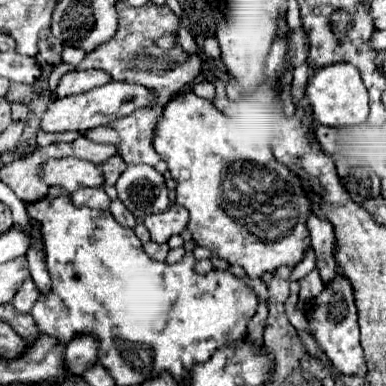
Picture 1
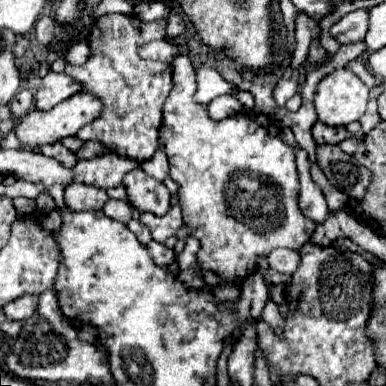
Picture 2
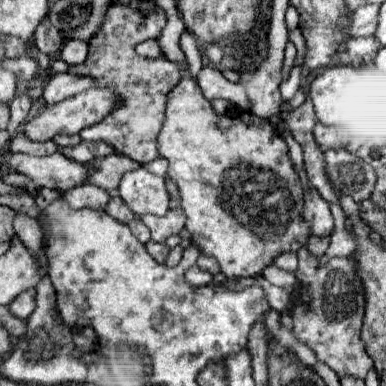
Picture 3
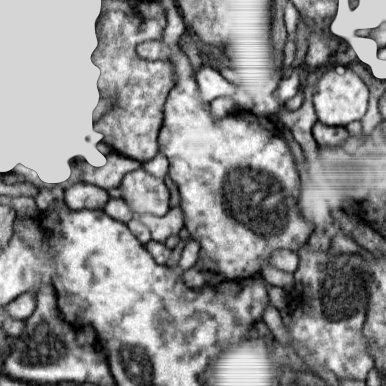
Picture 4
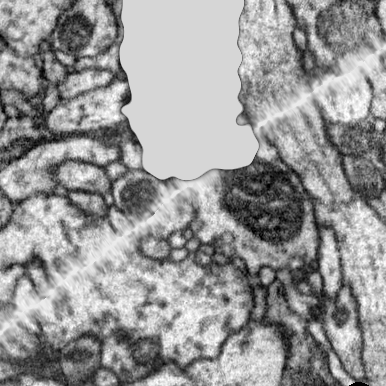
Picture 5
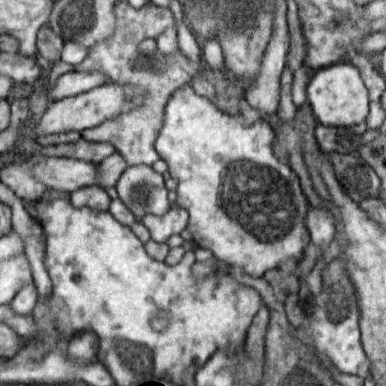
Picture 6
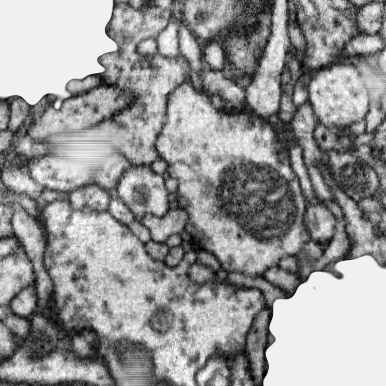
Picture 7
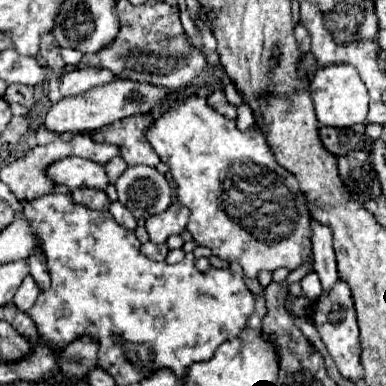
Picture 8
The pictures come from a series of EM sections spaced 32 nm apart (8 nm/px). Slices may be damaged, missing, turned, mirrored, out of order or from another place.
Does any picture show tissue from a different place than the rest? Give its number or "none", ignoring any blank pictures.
none

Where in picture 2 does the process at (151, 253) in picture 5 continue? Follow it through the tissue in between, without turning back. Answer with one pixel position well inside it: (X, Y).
(162, 256)

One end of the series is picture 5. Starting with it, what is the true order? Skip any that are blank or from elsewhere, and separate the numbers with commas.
5, 8, 1, 6, 7, 3, 4, 2

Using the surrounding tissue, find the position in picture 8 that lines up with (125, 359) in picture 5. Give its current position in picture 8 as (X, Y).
(121, 362)

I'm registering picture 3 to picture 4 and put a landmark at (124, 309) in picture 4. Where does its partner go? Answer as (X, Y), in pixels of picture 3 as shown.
(124, 309)

